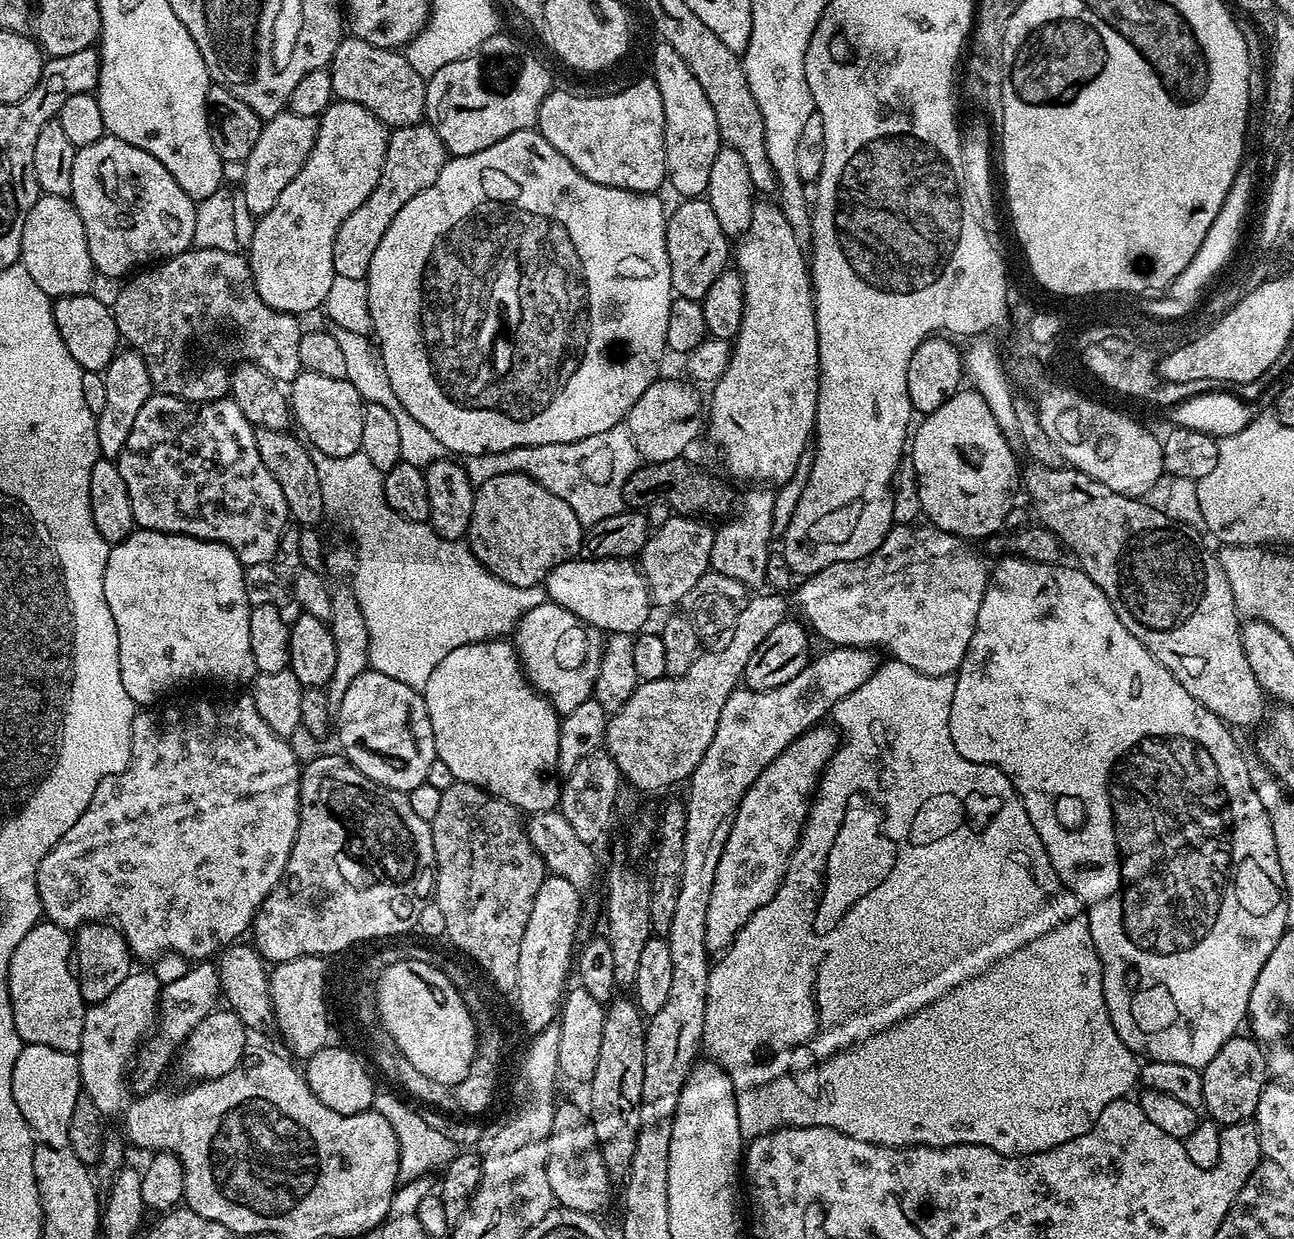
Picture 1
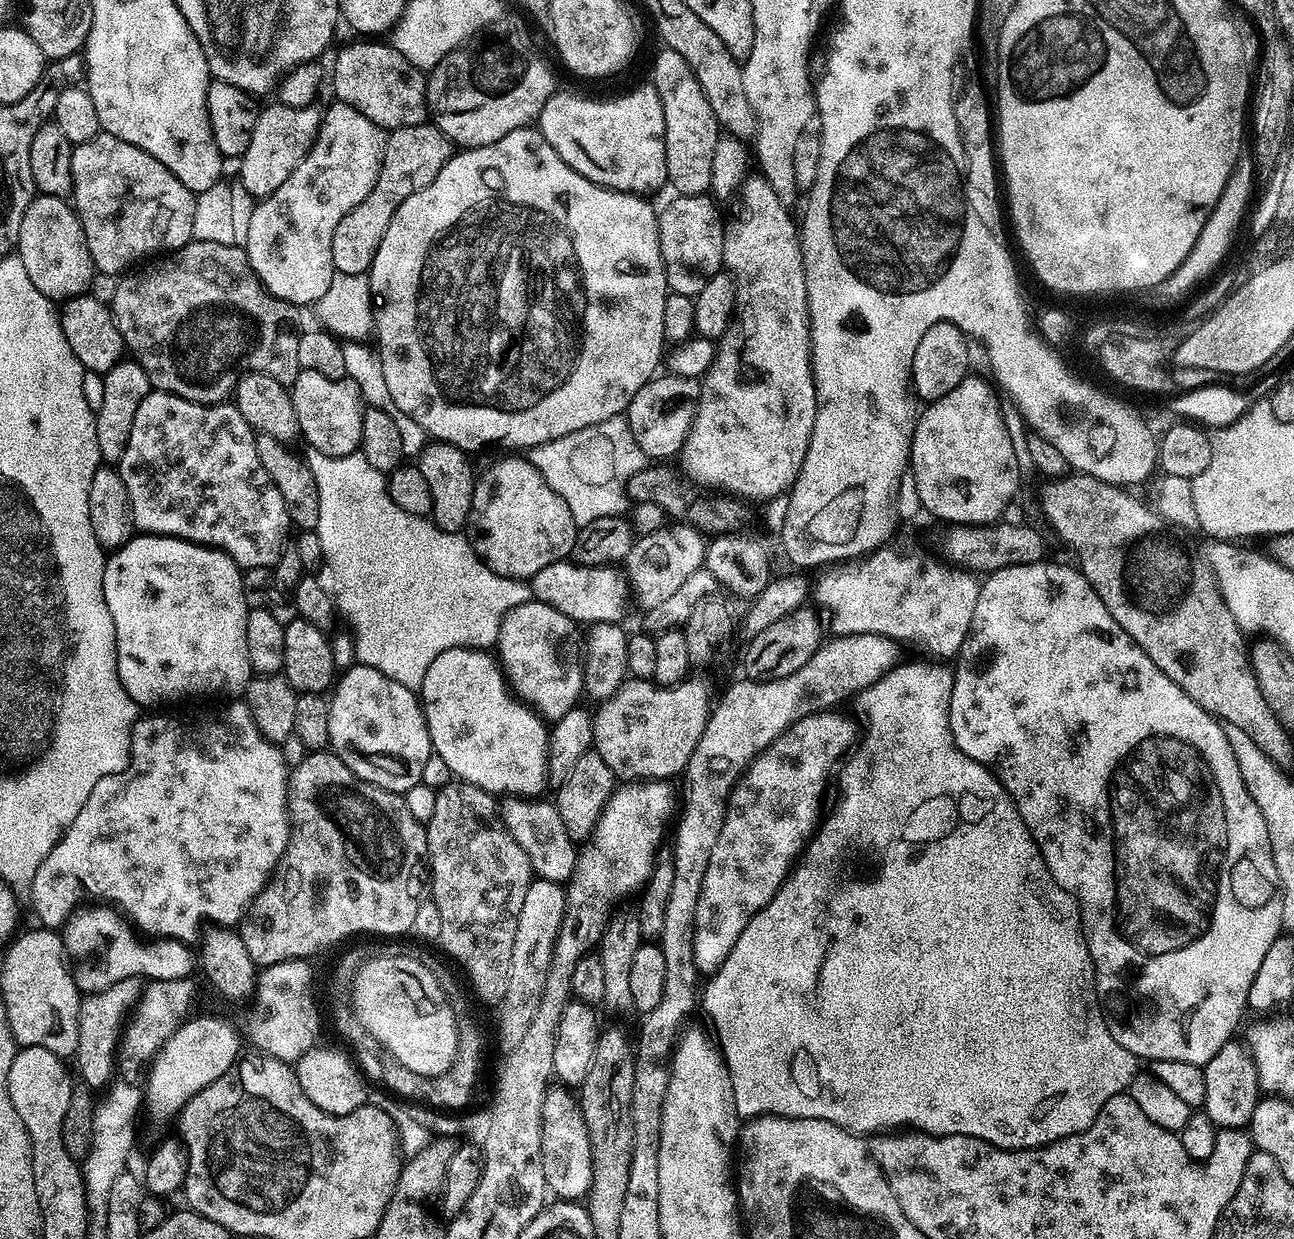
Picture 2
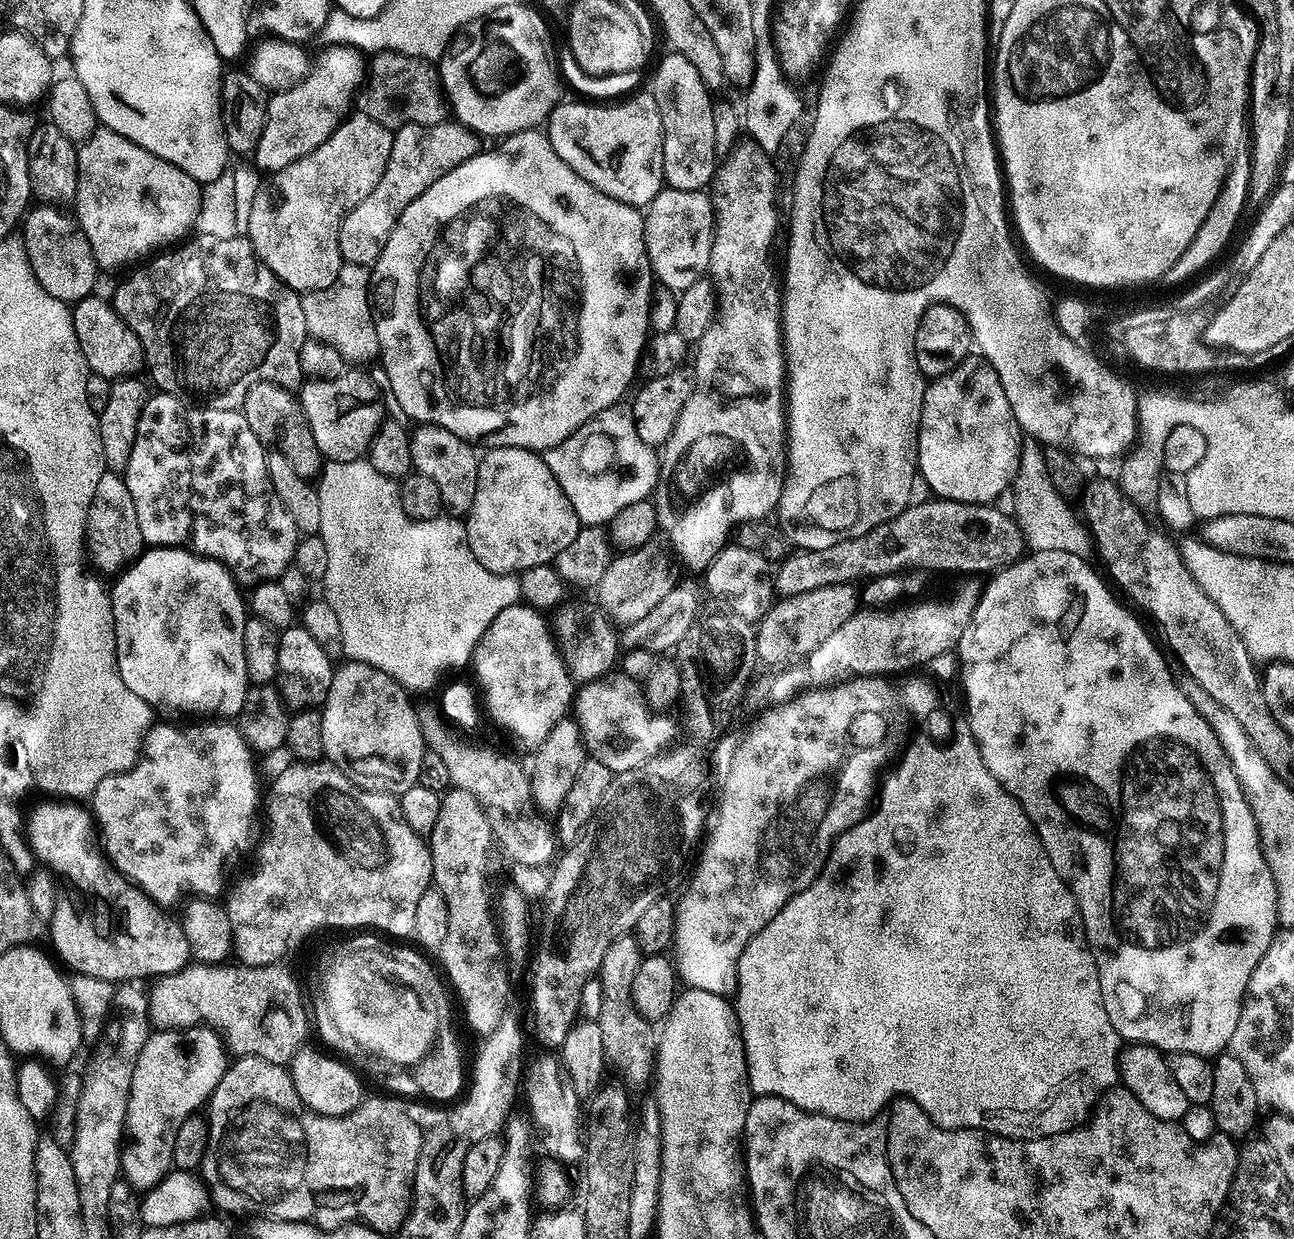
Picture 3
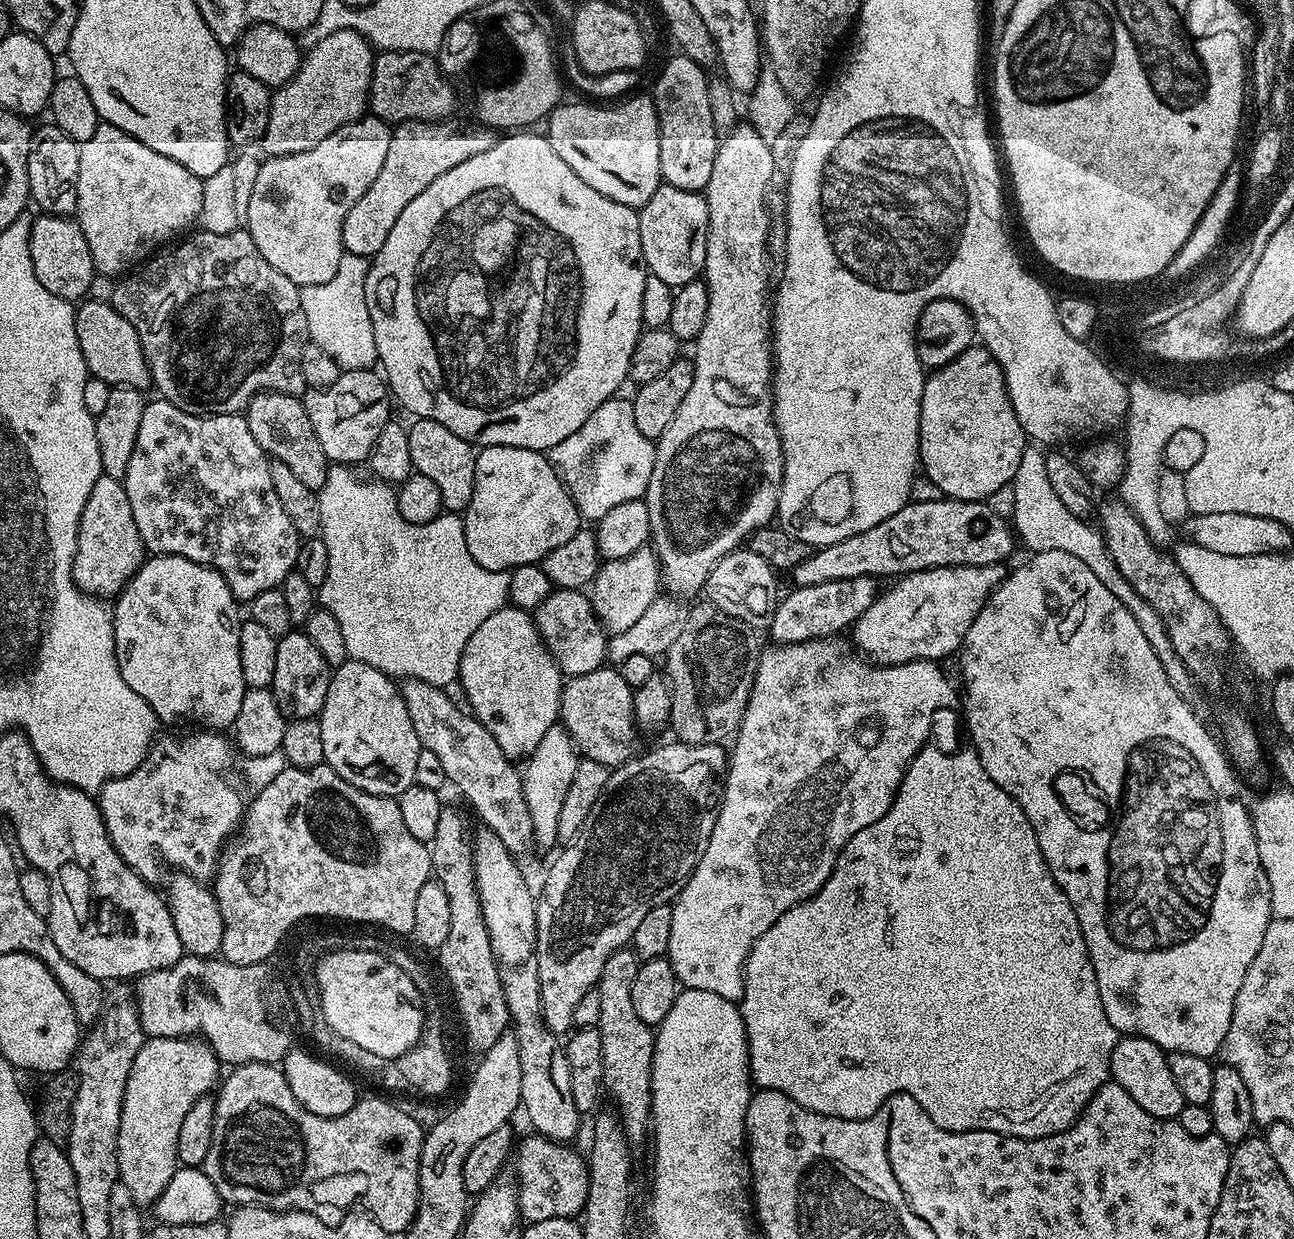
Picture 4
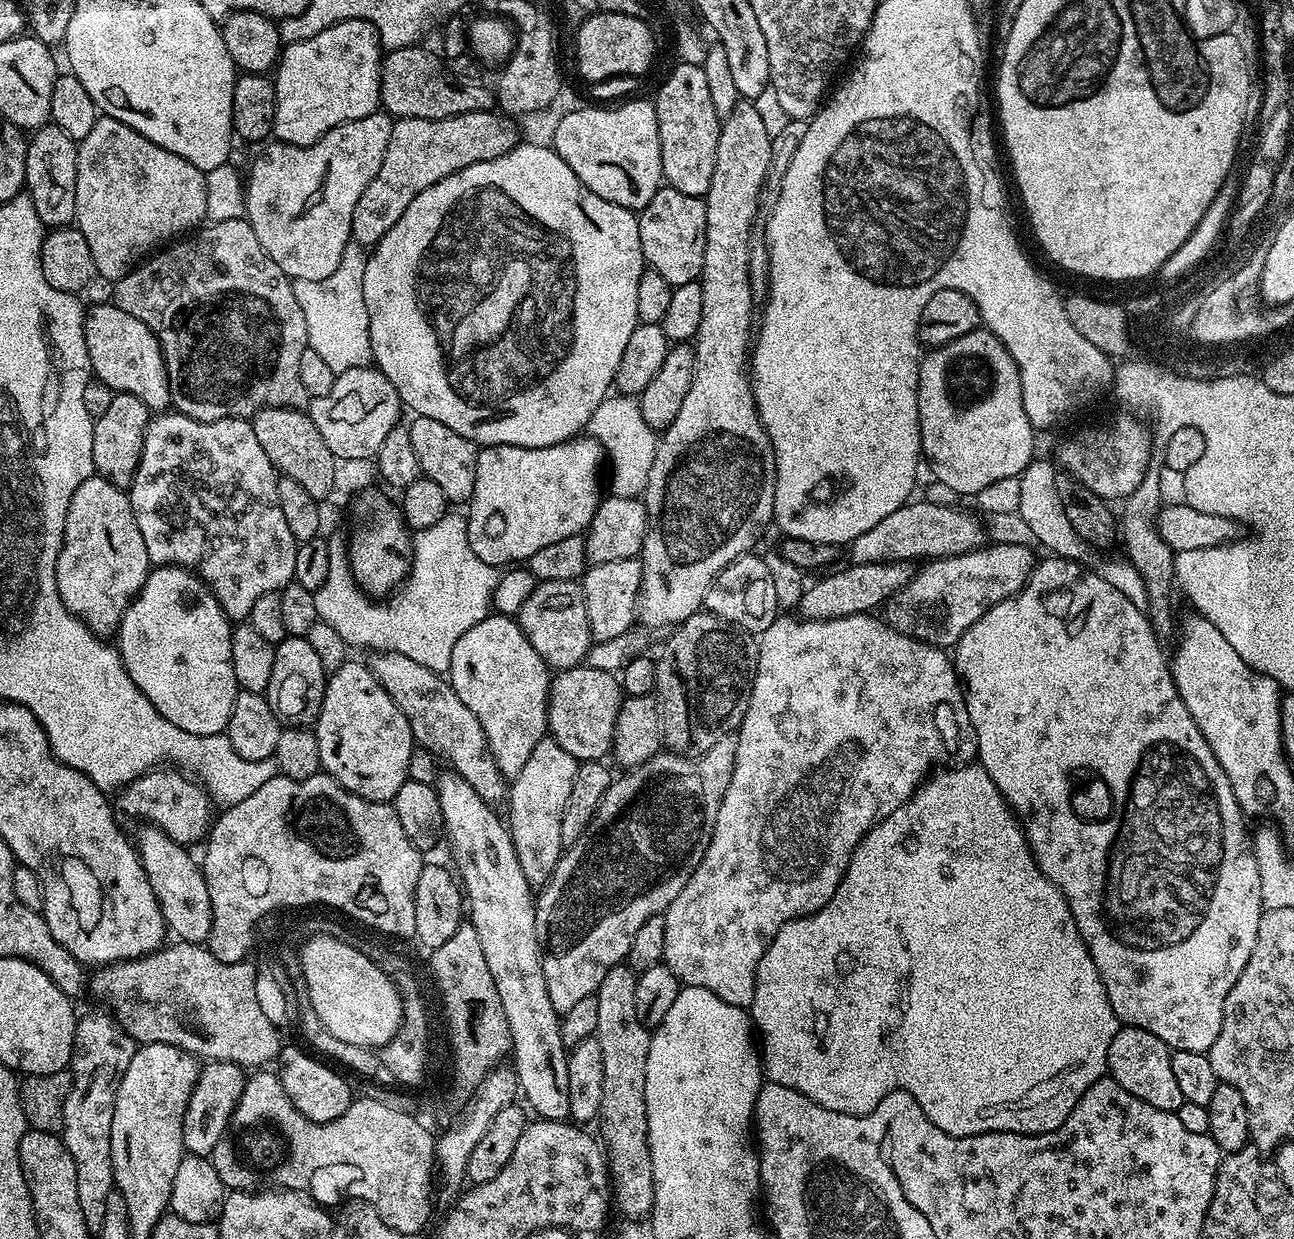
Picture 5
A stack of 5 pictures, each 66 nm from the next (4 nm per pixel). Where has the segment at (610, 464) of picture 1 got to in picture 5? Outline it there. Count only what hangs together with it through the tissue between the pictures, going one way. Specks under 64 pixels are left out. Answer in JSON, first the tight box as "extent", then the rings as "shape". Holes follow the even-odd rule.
{"extent":[586,394,658,497],"shape":[[[619,394],[605,396],[598,410],[594,410],[586,432],[600,443],[607,463],[612,463],[611,491],[617,496],[639,497],[648,481],[650,466],[654,466],[658,443],[657,429],[651,428],[646,418],[642,418],[639,399]]]}

